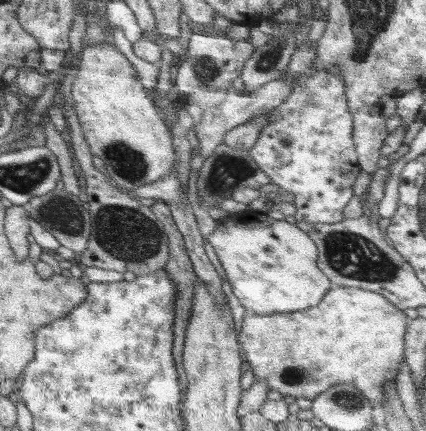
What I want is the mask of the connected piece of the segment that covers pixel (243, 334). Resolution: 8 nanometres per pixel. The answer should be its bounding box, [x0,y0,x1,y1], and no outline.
[238,287,410,408]

